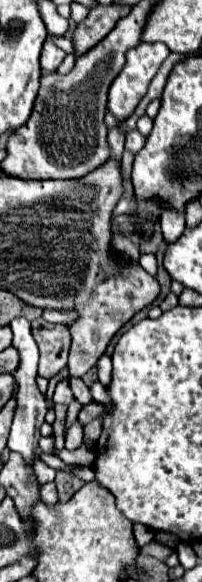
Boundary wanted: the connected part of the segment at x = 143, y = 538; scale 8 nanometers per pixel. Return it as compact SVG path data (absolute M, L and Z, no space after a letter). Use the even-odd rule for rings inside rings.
M133 524L133 538L135 538L135 542L139 546L145 546L145 544L149 544L155 538L155 534L149 528L141 526L141 524Z

